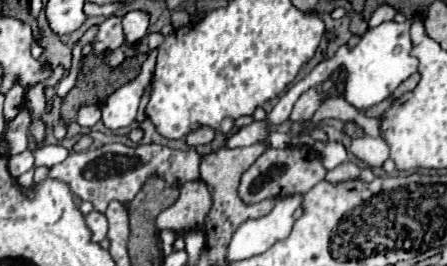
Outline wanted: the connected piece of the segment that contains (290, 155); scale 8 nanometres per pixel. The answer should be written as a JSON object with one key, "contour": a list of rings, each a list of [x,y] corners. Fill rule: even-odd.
{"contour":[[[295,146],[295,148],[267,148],[251,166],[249,170],[241,176],[239,184],[239,196],[243,202],[253,204],[261,202],[265,198],[281,198],[281,196],[291,196],[291,194],[305,194],[311,190],[319,180],[323,180],[327,170],[321,168],[319,154],[309,160],[309,150],[305,146]]]}

